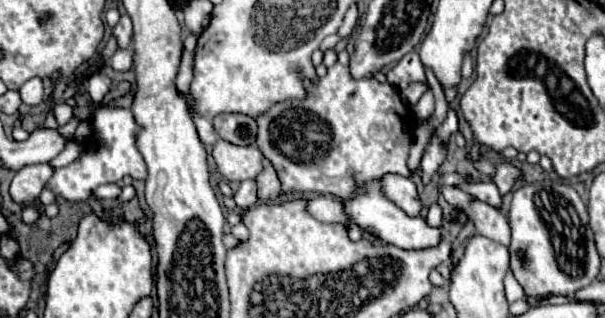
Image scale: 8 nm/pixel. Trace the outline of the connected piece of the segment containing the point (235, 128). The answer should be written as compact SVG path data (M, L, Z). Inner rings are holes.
M223 113L213 119L215 131L219 133L221 139L233 143L233 145L255 145L257 137L257 121L249 115L241 113Z

